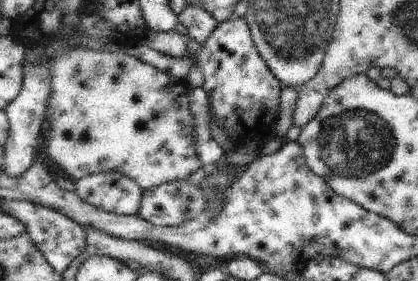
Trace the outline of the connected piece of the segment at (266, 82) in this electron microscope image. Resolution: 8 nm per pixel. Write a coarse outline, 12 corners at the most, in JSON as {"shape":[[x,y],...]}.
{"shape":[[245,16],[197,62],[216,119],[248,152],[276,127],[282,84]]}

